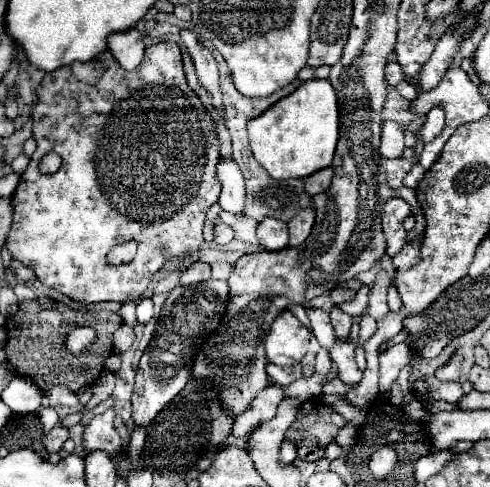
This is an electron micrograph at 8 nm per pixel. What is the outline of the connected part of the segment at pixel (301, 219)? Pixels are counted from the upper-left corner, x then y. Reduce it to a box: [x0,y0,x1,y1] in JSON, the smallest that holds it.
[289,209,315,247]

